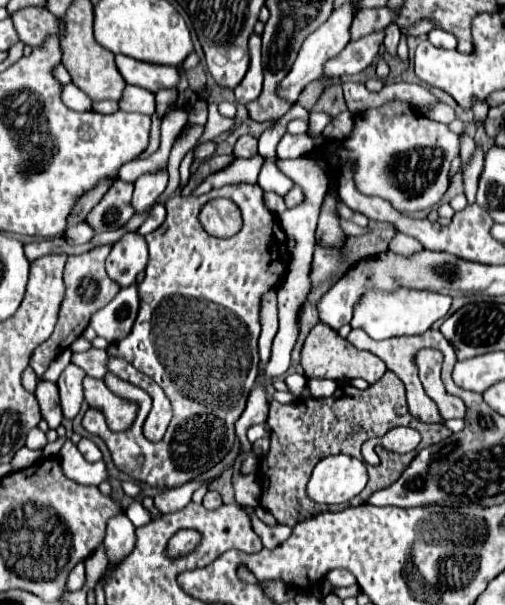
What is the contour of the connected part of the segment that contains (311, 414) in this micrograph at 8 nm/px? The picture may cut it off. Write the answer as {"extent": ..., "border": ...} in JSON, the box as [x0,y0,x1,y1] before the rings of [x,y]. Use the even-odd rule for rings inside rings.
{"extent":[258,372,450,526],"border":[[[386,372],[376,384],[368,386],[366,390],[358,390],[350,384],[342,384],[328,398],[318,398],[318,400],[302,398],[302,400],[294,400],[292,404],[280,404],[272,400],[266,424],[270,426],[270,452],[258,464],[258,470],[260,470],[258,476],[262,484],[260,506],[268,510],[280,524],[288,524],[288,526],[296,526],[300,520],[308,518],[308,510],[312,514],[318,514],[326,508],[344,510],[348,506],[364,504],[370,498],[370,494],[394,484],[422,448],[442,442],[450,436],[450,430],[444,424],[424,424],[408,412],[404,384],[392,372]],[[396,426],[410,426],[418,430],[422,434],[420,446],[408,454],[394,454],[394,452],[384,450],[382,446],[376,446],[376,454],[380,456],[380,466],[368,466],[370,480],[364,492],[360,492],[356,498],[352,498],[346,504],[322,506],[308,500],[306,485],[316,462],[320,462],[324,456],[330,456],[330,454],[348,454],[362,460],[362,454],[360,454],[362,442],[372,436],[382,438],[388,430]]]}

